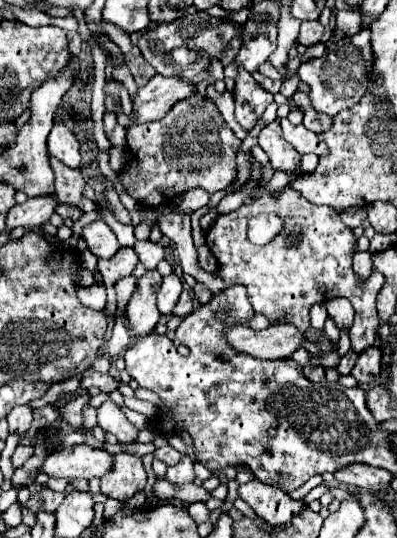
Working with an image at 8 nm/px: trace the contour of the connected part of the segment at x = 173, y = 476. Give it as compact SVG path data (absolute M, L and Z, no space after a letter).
M183 455L175 467L169 467L165 473L165 479L175 485L191 483L195 479L195 473L193 473L193 461L189 459L189 455Z

